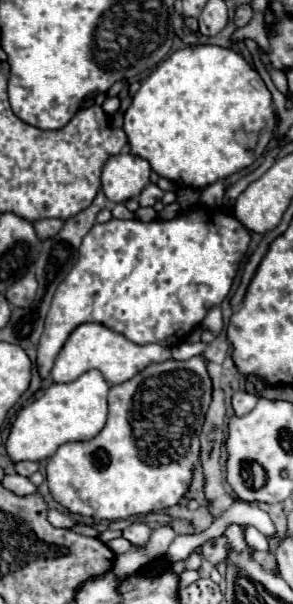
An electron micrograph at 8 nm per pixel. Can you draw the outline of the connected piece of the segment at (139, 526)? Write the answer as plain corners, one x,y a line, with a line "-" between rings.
136,522
136,524
130,524
128,528
122,530
122,536
134,544
134,546
140,546
140,544
146,544
148,542
148,536
150,536
150,528
142,522

